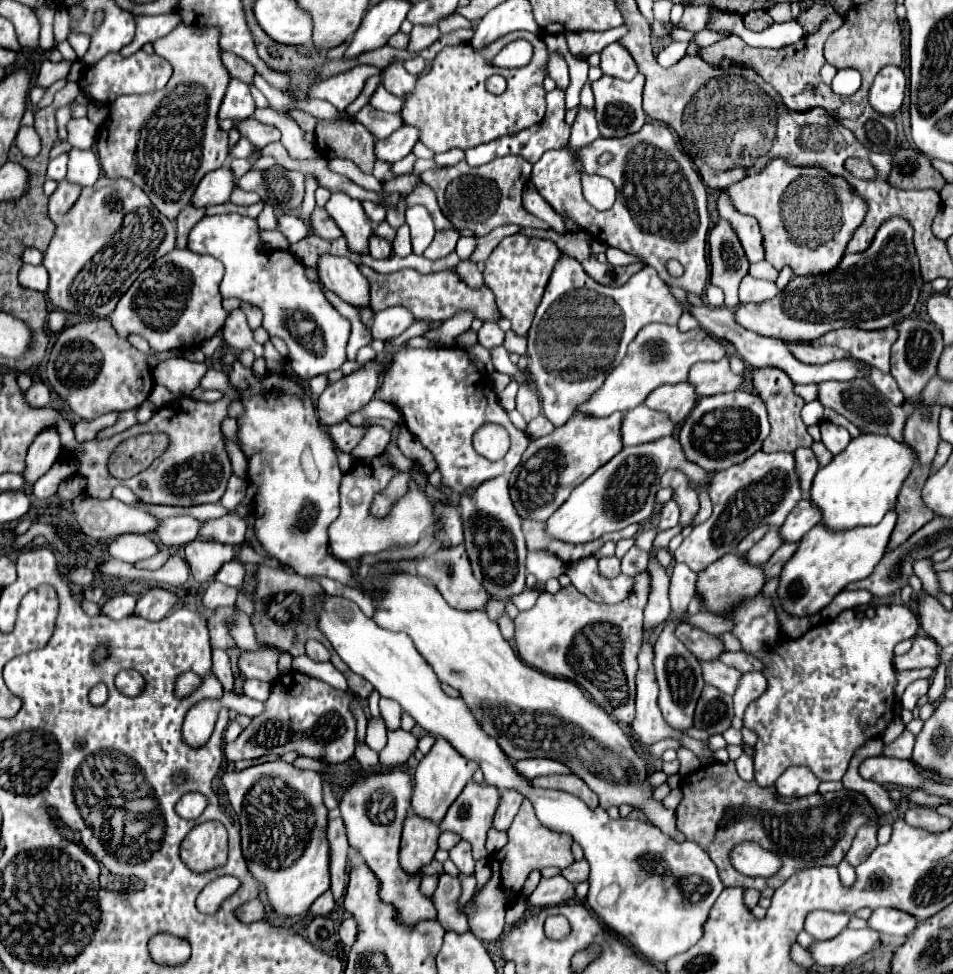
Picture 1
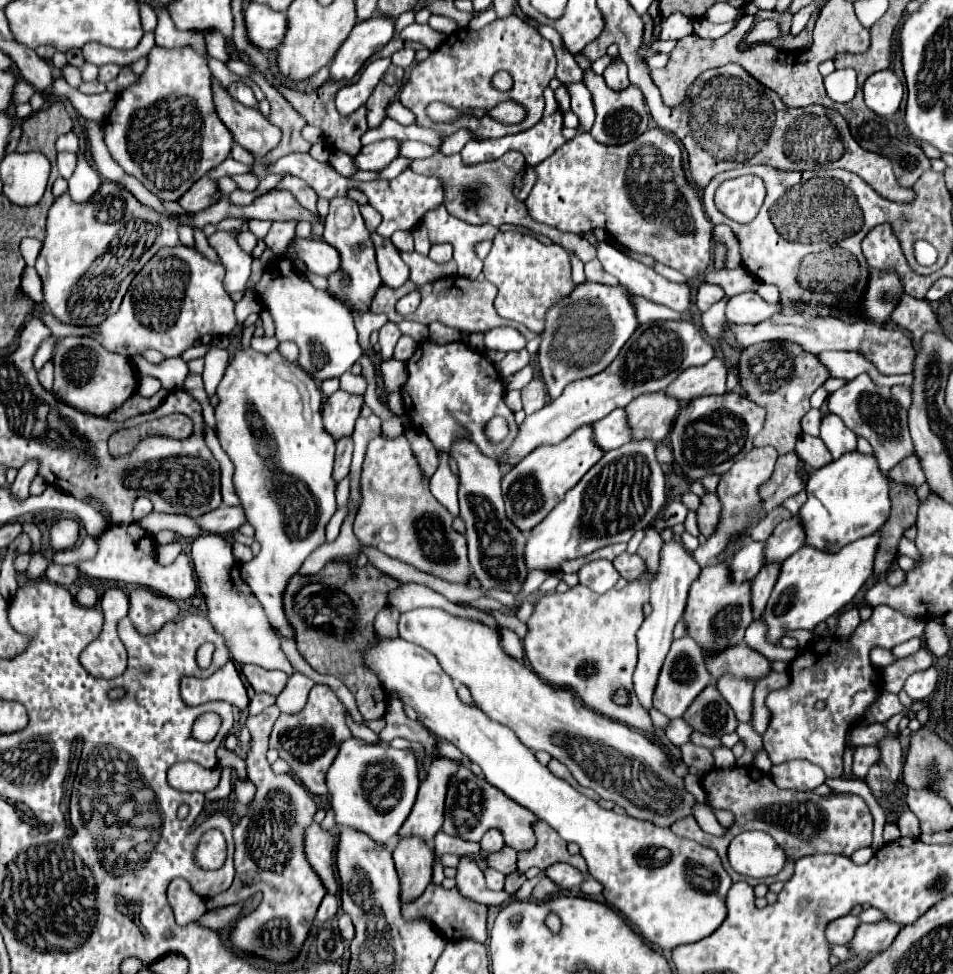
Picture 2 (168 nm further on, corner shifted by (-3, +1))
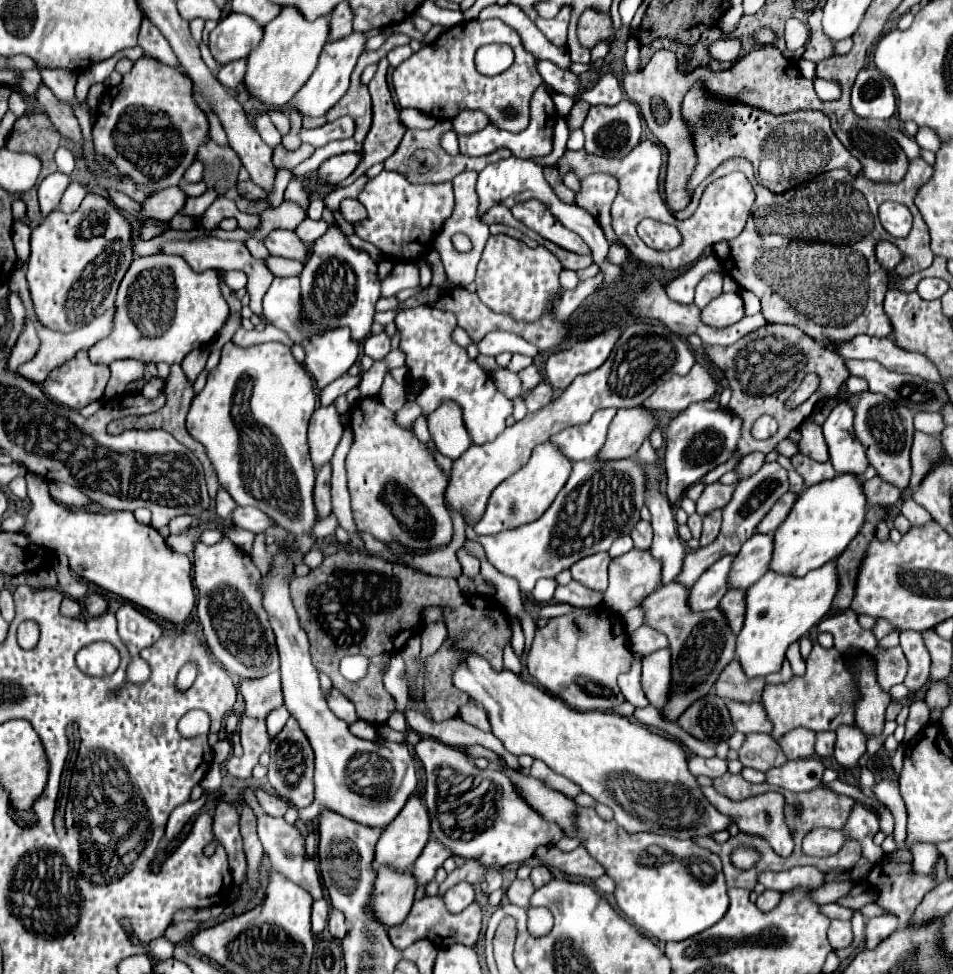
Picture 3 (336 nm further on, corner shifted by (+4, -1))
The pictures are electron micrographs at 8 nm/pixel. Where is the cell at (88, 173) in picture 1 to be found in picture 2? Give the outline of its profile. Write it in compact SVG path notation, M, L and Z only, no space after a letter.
M79 145L79 149L77 149L77 167L75 167L75 173L69 179L69 195L77 203L83 203L99 189L99 185L101 185L101 177L91 167L85 145Z

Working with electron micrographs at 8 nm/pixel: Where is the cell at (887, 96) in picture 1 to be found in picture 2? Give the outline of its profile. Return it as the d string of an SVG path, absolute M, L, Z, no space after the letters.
M877 71L873 73L865 85L865 105L877 115L893 115L903 99L903 83L895 75L895 71Z

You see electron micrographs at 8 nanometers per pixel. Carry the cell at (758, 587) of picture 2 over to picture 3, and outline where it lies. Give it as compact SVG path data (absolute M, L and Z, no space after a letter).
M738 589L728 591L718 607L724 611L724 615L728 615L728 625L732 627L732 633L736 635L744 623L744 609L746 609L744 591L738 591Z

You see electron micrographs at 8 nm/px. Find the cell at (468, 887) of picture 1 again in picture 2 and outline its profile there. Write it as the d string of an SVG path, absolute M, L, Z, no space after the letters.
M429 883L427 889L423 891L421 897L415 901L407 901L401 905L403 917L407 919L427 919L431 921L445 939L457 941L463 937L471 937L475 941L485 941L487 939L487 907L481 903L475 903L459 893L459 889L443 889L441 885Z

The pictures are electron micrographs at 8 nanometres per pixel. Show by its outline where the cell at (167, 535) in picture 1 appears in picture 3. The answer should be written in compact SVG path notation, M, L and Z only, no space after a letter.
M236 507L232 513L232 523L254 533L264 533L274 525L272 519L268 519L268 515L256 507Z

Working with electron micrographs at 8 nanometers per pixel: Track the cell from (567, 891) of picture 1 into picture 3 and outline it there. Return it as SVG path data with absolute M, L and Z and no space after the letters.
M514 879L514 881L506 887L506 897L508 897L508 901L514 903L514 905L522 905L522 907L528 905L532 893L534 893L534 885L532 885L530 879L524 879L524 881Z

